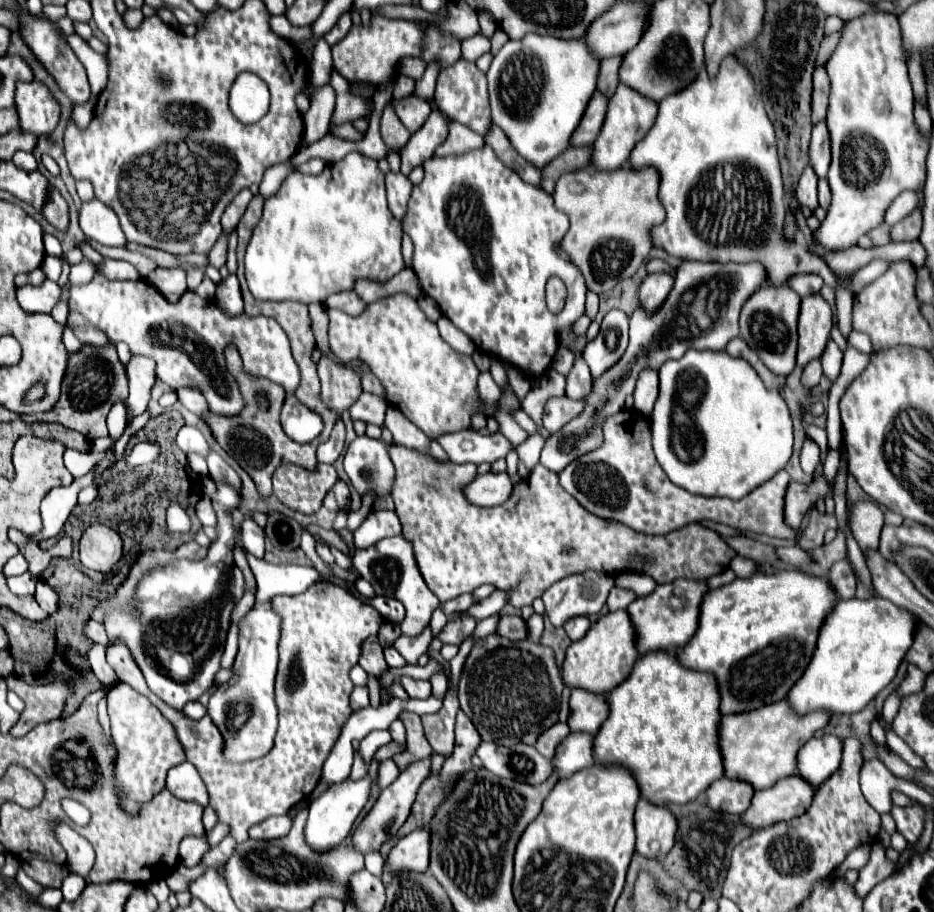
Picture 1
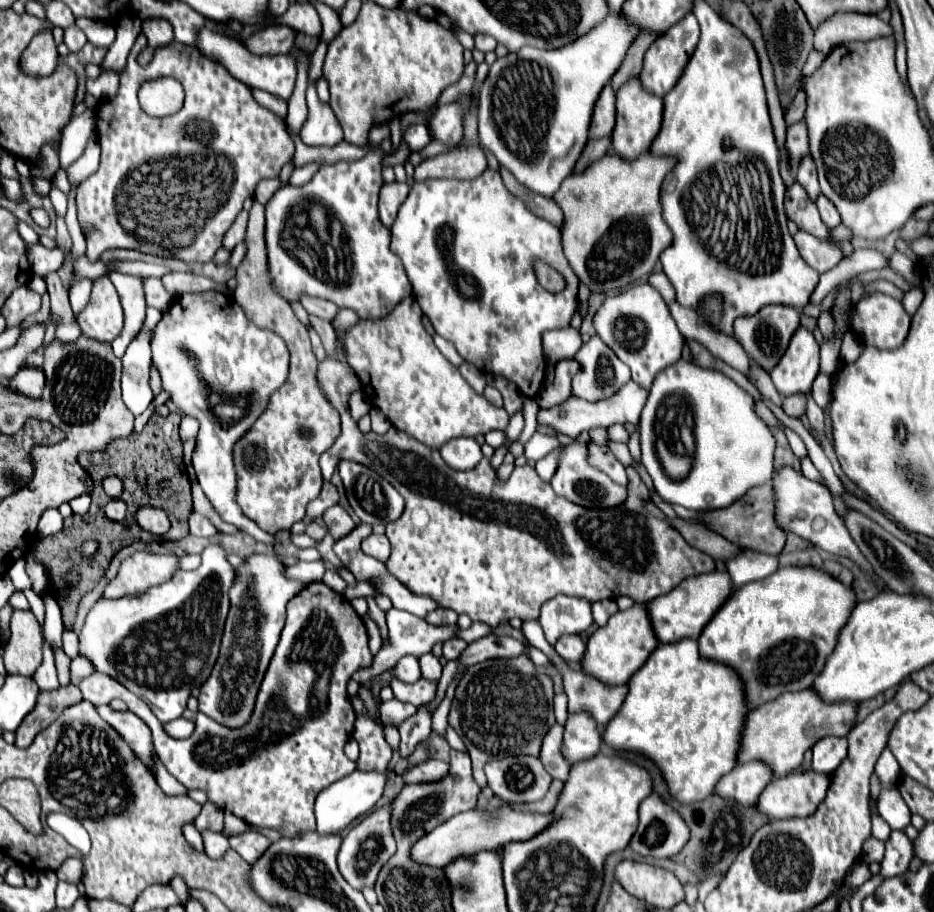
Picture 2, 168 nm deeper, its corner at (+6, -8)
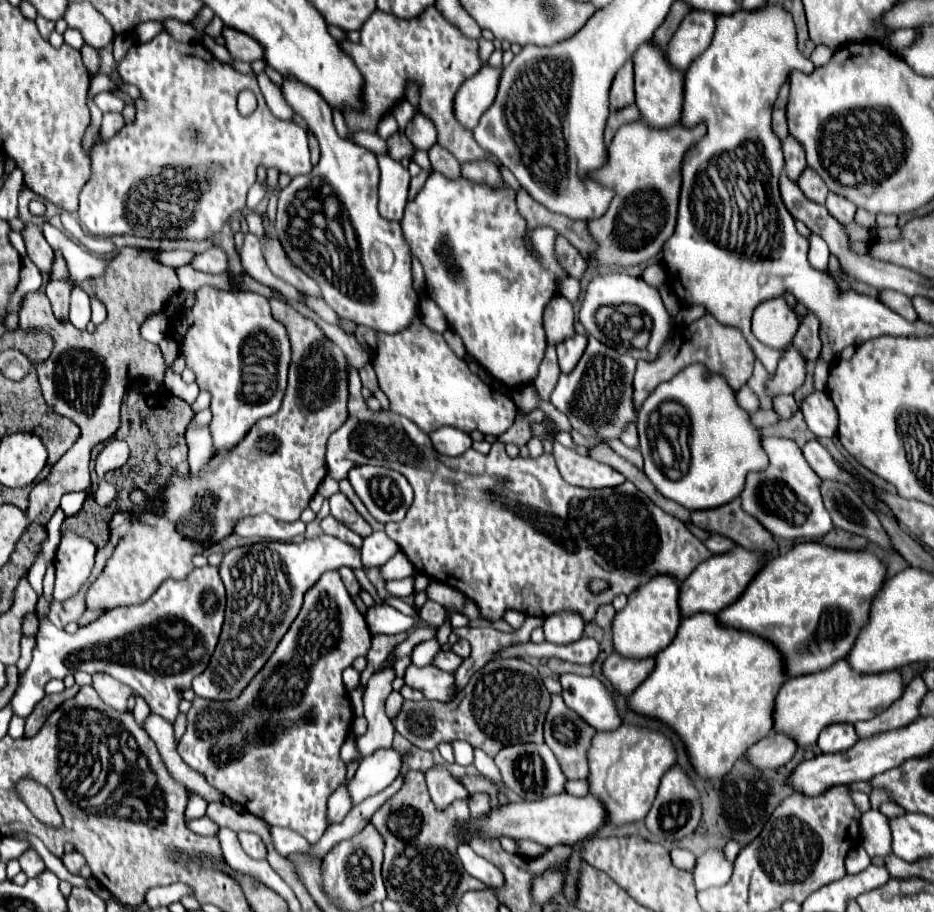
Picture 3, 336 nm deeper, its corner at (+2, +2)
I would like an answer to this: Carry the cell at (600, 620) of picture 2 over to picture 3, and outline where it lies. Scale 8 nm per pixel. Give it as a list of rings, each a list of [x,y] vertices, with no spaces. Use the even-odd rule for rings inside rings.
[[[602,604],[602,606],[596,610],[596,618],[594,618],[594,622],[596,622],[598,626],[602,626],[604,630],[610,630],[610,624],[612,624],[614,614],[616,614],[616,610],[614,610],[612,604]]]

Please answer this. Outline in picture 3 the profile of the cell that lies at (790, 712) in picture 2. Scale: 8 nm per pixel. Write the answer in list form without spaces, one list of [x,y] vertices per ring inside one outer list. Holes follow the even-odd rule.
[[[838,660],[834,666],[822,672],[788,678],[774,700],[774,732],[790,736],[796,746],[810,746],[818,740],[822,728],[838,722],[854,724],[858,720],[870,720],[884,712],[902,694],[902,678],[898,672],[884,672],[876,676],[856,674],[846,660]]]

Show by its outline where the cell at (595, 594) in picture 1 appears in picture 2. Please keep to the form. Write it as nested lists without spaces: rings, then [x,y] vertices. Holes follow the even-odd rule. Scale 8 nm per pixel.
[[[556,596],[544,604],[540,614],[540,624],[552,646],[564,634],[582,634],[592,626],[592,622],[590,604],[582,598]]]

